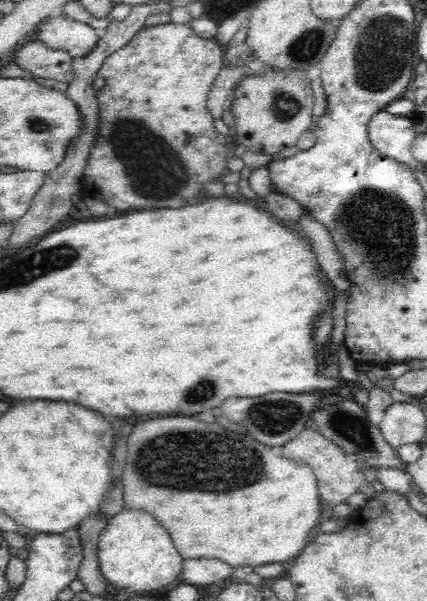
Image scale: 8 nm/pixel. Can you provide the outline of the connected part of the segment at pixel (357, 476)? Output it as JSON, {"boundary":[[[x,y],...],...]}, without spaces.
{"boundary":[[[303,429],[303,433],[298,433],[282,447],[285,457],[305,461],[313,469],[318,480],[319,494],[327,505],[345,502],[351,495],[360,491],[365,481],[364,467],[345,454],[338,445],[319,434],[316,429]]]}

